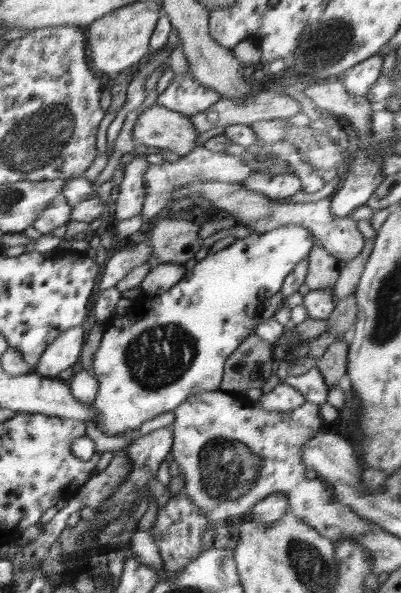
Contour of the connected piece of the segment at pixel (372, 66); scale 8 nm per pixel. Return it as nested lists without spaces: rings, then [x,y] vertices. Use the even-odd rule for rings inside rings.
[[[379,53],[348,69],[340,79],[351,95],[365,97],[371,86],[381,77],[383,58]]]

